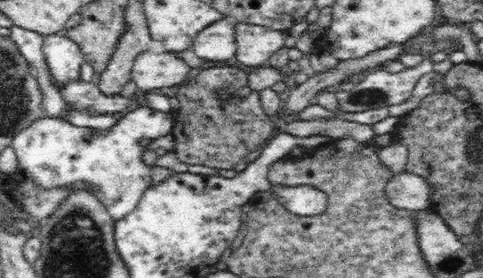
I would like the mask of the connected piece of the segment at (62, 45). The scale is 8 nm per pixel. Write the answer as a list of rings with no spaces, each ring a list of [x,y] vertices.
[[[62,32],[45,35],[42,49],[49,72],[60,88],[80,79],[79,69],[85,59],[74,40]]]

